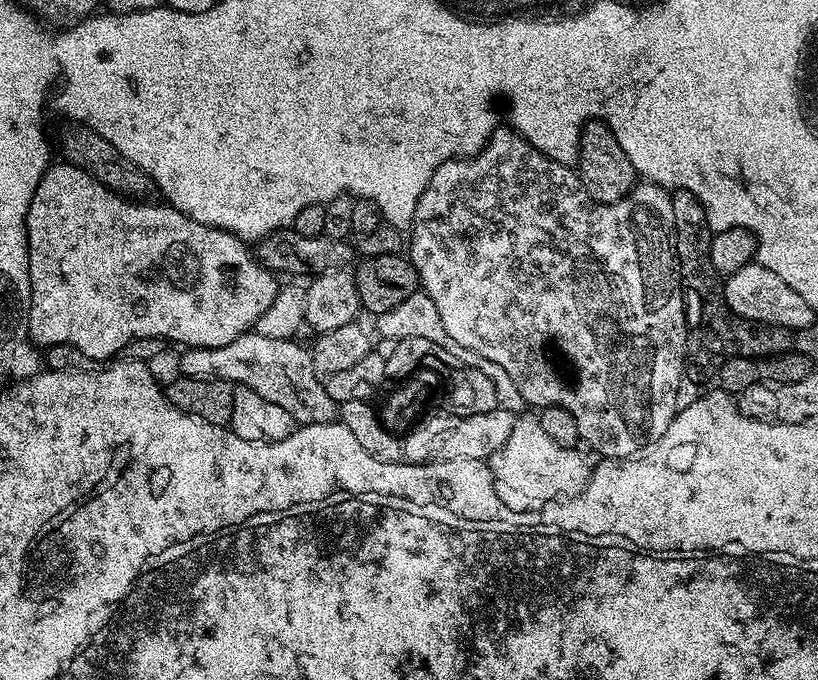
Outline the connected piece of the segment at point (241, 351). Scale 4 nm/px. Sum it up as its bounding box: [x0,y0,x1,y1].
[179,330,338,425]

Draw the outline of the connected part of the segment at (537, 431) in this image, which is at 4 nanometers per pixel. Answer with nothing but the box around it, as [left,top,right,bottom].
[486,414,590,510]

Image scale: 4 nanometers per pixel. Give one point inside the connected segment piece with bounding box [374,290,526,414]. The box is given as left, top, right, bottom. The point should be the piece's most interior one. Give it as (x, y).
(417, 317)

